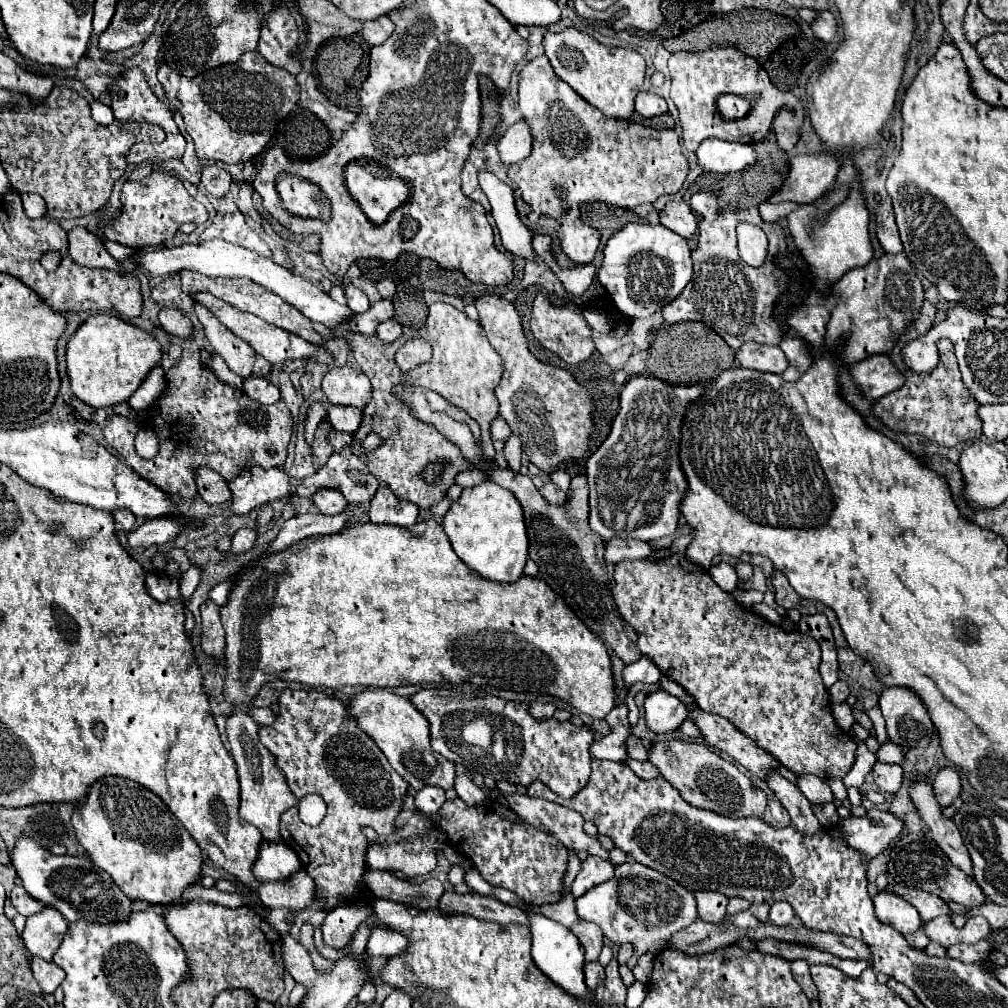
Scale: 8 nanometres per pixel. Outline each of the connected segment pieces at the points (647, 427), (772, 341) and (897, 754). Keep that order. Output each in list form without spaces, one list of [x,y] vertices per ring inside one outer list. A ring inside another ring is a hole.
[[[630,377],[620,395],[620,413],[612,423],[612,431],[606,441],[598,447],[596,453],[586,461],[586,475],[590,485],[590,529],[596,531],[602,541],[612,537],[620,539],[638,539],[652,543],[656,539],[676,533],[680,511],[678,503],[686,491],[686,477],[678,469],[678,441],[680,441],[680,423],[686,405],[694,401],[704,391],[702,385],[696,387],[674,387],[658,381],[656,377]]]
[[[698,191],[690,197],[690,207],[702,217],[698,223],[698,249],[692,253],[694,277],[690,285],[666,307],[662,315],[666,323],[678,321],[702,321],[710,325],[732,349],[738,349],[746,341],[756,341],[764,345],[778,345],[780,325],[772,317],[774,301],[787,288],[787,274],[772,263],[774,255],[786,249],[786,237],[778,223],[764,223],[758,217],[758,209],[734,209],[722,211],[718,207],[718,197],[712,191]],[[740,221],[758,223],[758,227],[768,237],[768,257],[762,267],[750,267],[738,257],[736,247],[736,225]]]
[[[886,741],[884,745],[880,745],[876,759],[880,763],[902,763],[904,761],[904,753],[902,749],[898,749],[898,745],[894,745],[892,741]]]

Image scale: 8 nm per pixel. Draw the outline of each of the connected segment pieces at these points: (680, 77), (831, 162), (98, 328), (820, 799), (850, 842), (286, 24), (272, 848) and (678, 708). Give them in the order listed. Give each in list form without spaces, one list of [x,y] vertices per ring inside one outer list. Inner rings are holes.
[[[712,47],[706,51],[678,51],[668,59],[668,69],[670,69],[670,85],[672,85],[670,97],[678,107],[682,139],[688,151],[696,151],[698,145],[708,137],[716,137],[724,141],[736,141],[738,137],[738,143],[754,145],[760,139],[764,139],[766,133],[772,129],[772,123],[754,123],[754,137],[740,137],[742,133],[740,123],[724,121],[724,119],[730,121],[730,119],[744,117],[750,111],[752,101],[758,99],[760,103],[762,95],[770,91],[770,87],[774,87],[768,79],[768,73],[750,55],[744,55],[734,47]],[[716,99],[718,99],[718,109],[716,109]]]
[[[798,155],[790,159],[790,173],[784,185],[768,199],[770,203],[812,203],[836,181],[838,161],[832,155]]]
[[[92,315],[66,343],[66,367],[72,393],[90,407],[124,403],[138,389],[146,373],[158,365],[160,345],[142,329],[116,315]]]
[[[802,775],[798,777],[798,789],[814,803],[832,803],[834,801],[834,793],[830,789],[830,785],[816,777],[816,775]]]
[[[870,809],[866,817],[848,817],[840,825],[844,843],[850,849],[868,855],[868,859],[884,851],[900,831],[902,823],[892,813],[878,809]]]
[[[286,7],[276,9],[268,19],[264,19],[258,51],[264,55],[268,63],[284,67],[290,73],[298,75],[302,71],[302,65],[294,63],[294,59],[290,57],[290,53],[296,49],[296,43],[298,43],[296,19]]]
[[[262,841],[258,849],[258,857],[254,861],[252,873],[258,883],[262,881],[280,881],[300,871],[302,863],[298,855],[286,843]]]
[[[654,691],[646,695],[644,719],[650,731],[654,733],[676,731],[686,717],[688,717],[688,707],[678,697],[666,691]]]

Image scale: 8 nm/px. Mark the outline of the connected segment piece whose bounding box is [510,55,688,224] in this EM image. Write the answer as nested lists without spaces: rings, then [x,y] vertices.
[[[546,55],[536,57],[522,69],[518,105],[522,119],[530,125],[532,153],[510,167],[510,179],[522,191],[522,197],[532,207],[534,215],[547,215],[560,224],[560,221],[568,221],[568,217],[578,217],[582,221],[578,213],[580,203],[604,201],[616,207],[654,203],[660,195],[676,193],[688,175],[688,161],[682,155],[674,129],[652,129],[634,121],[604,117],[588,101],[578,97],[570,85],[556,77]]]

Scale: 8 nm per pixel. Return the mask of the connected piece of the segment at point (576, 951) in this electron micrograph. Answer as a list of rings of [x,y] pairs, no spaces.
[[[526,909],[528,917],[530,917],[530,933],[532,933],[532,959],[536,963],[536,967],[552,981],[556,983],[562,991],[566,991],[568,995],[572,995],[578,1001],[586,1001],[586,1003],[594,1003],[594,997],[590,995],[586,983],[584,983],[584,949],[580,947],[580,941],[576,939],[576,935],[558,925],[556,921],[534,913],[532,909]]]

